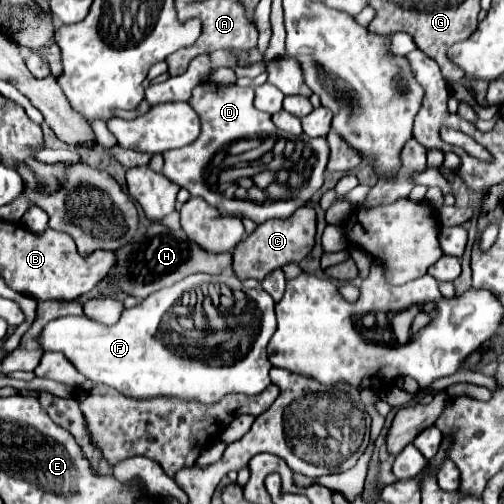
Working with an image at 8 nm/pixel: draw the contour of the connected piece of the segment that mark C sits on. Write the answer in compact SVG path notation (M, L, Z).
M299 207L287 219L271 219L247 235L233 251L233 273L239 281L245 279L265 279L273 269L283 267L291 261L301 261L315 243L315 209L313 207Z

